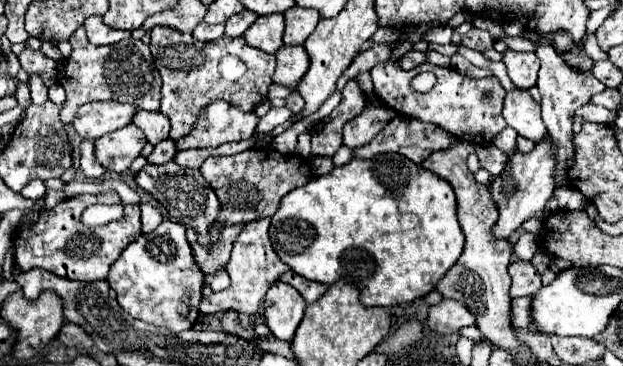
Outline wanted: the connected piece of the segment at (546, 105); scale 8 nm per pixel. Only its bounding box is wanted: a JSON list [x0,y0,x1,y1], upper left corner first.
[537,46,605,188]

